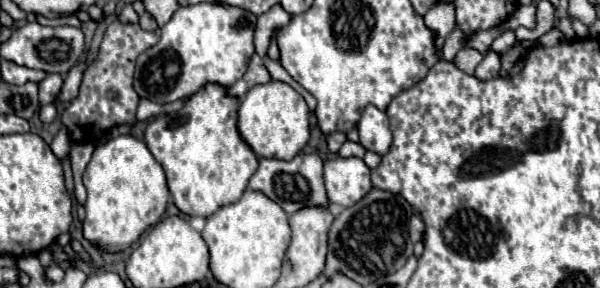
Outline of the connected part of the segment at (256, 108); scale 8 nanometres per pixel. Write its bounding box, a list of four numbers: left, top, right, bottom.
[238,81,310,159]

